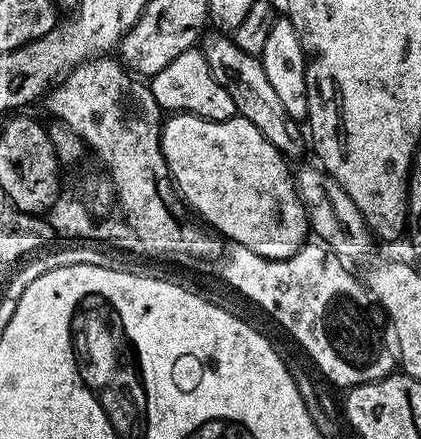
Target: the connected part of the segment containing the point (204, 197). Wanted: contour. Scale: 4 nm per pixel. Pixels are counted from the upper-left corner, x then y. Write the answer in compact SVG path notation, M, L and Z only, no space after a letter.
M173 112L161 123L161 147L169 175L186 207L194 210L198 214L194 215L222 239L251 248L251 252L264 258L289 258L305 245L311 231L291 170L289 174L290 163L286 155L278 152L275 144L271 144L271 140L267 140L267 136L263 136L255 124L251 124L251 120L240 116L227 120L207 120L194 114Z

